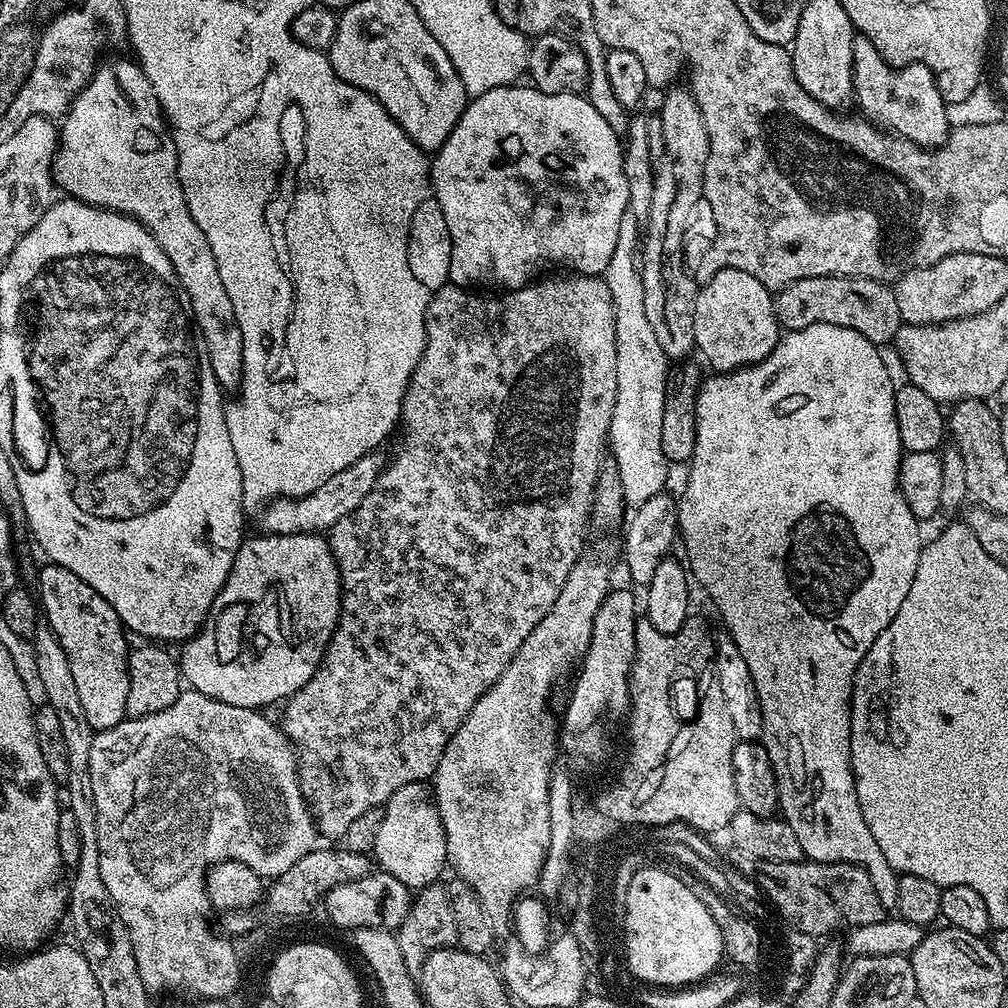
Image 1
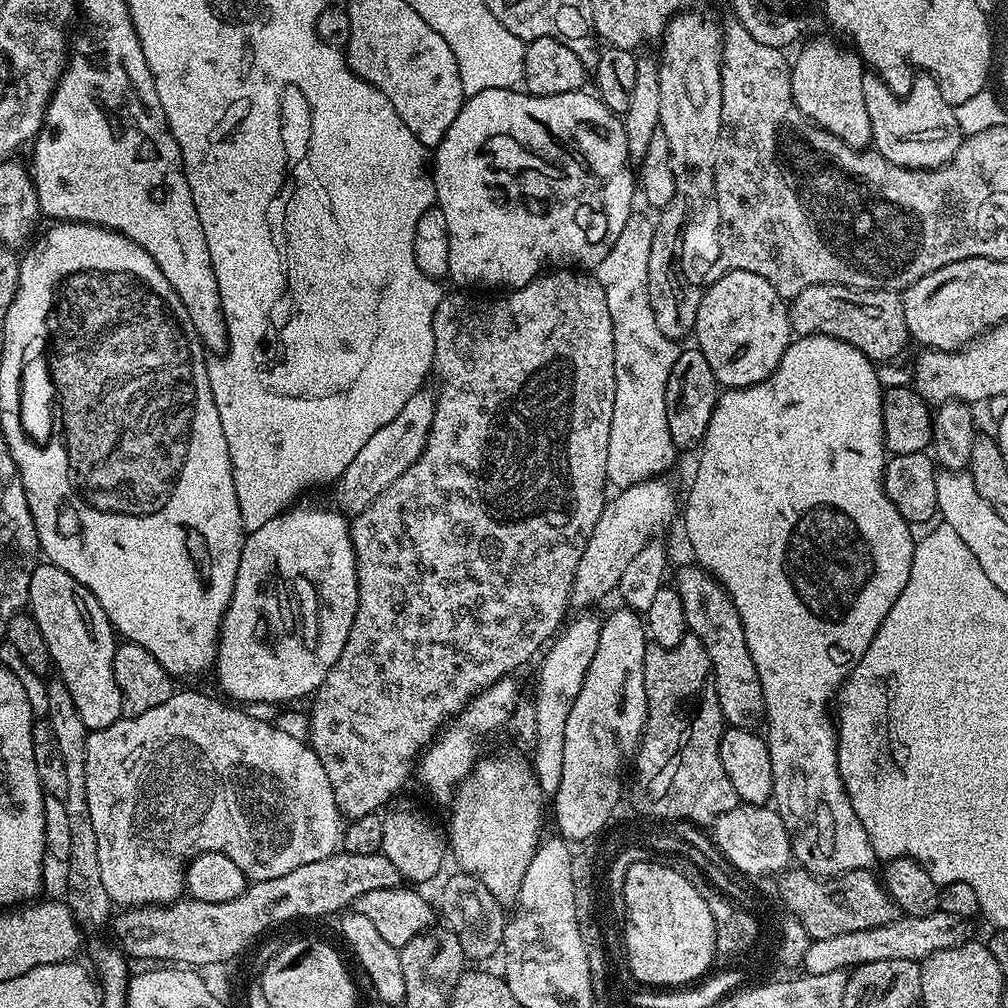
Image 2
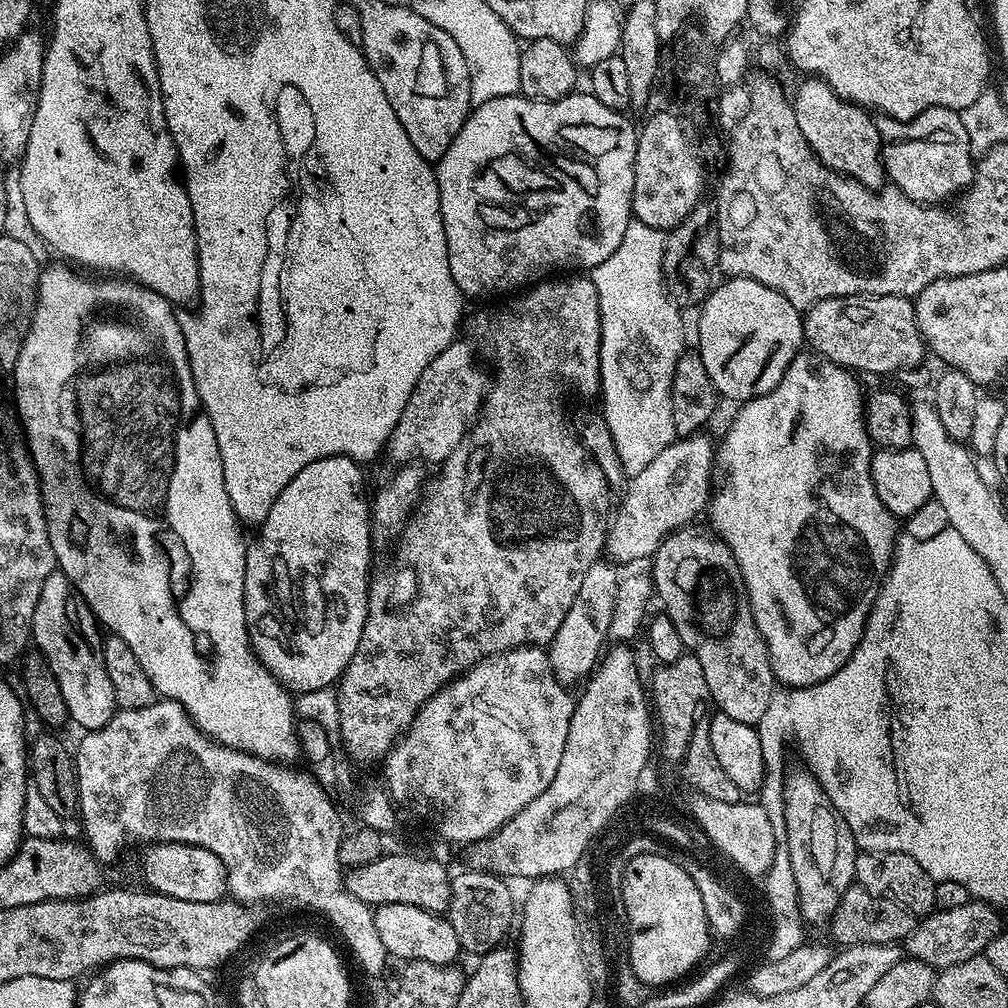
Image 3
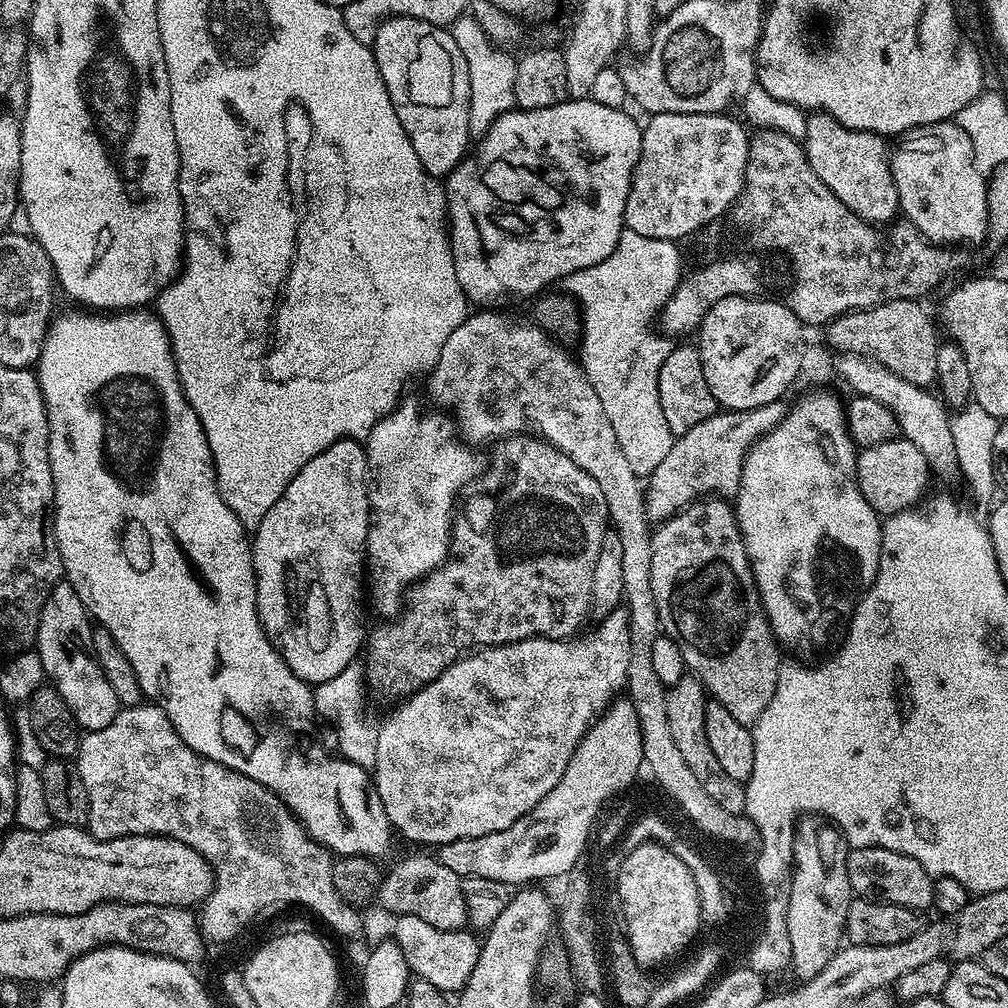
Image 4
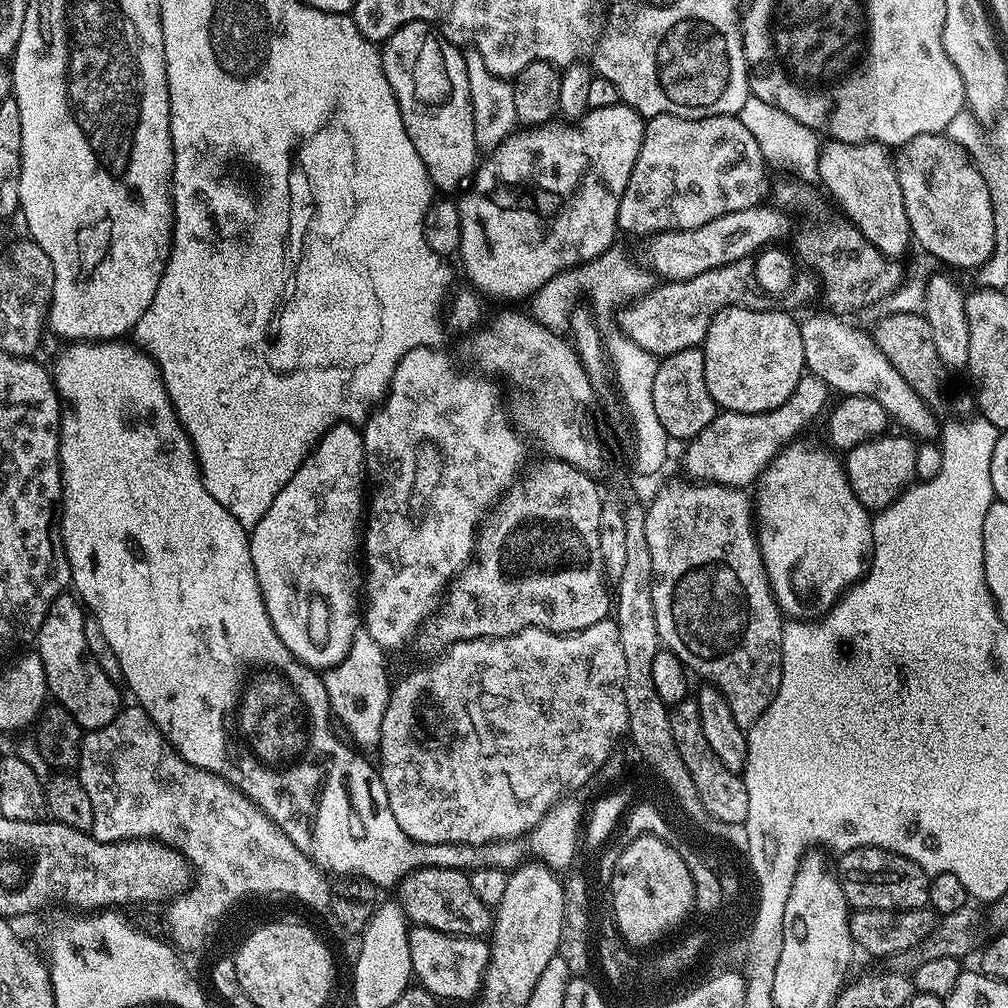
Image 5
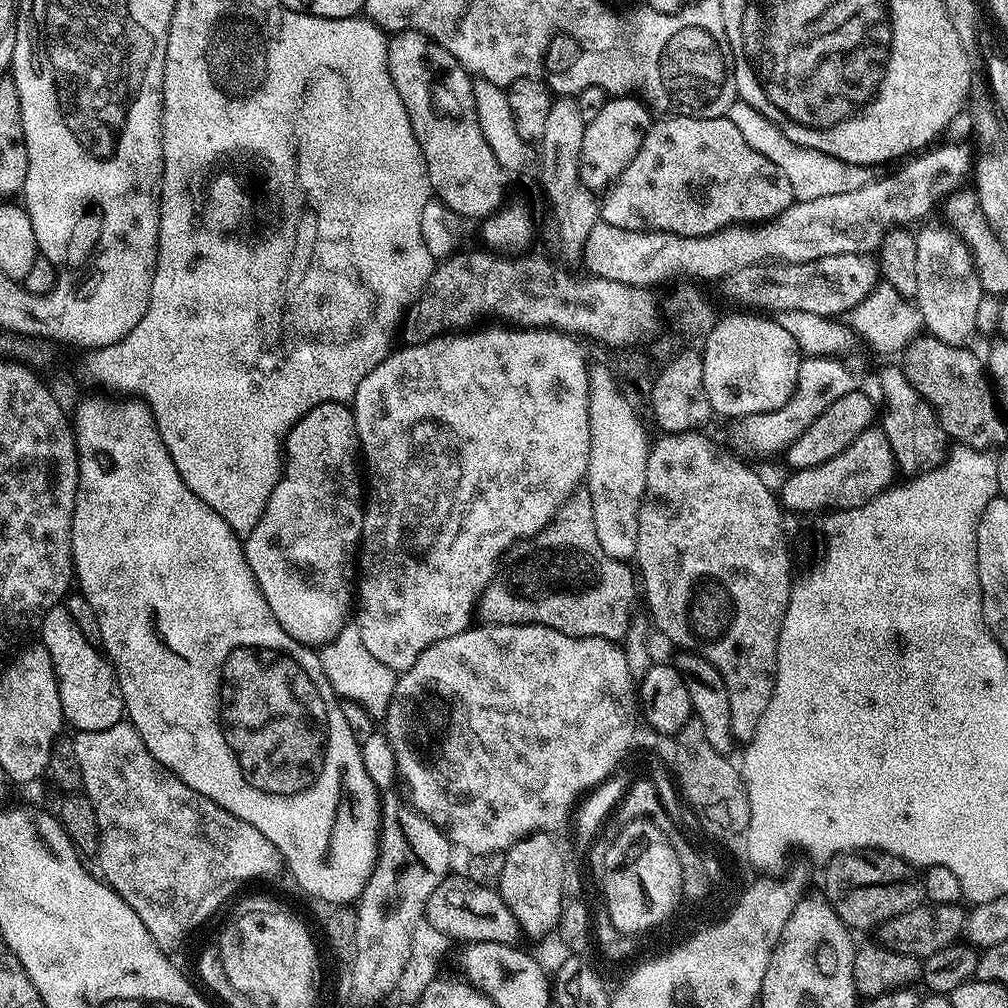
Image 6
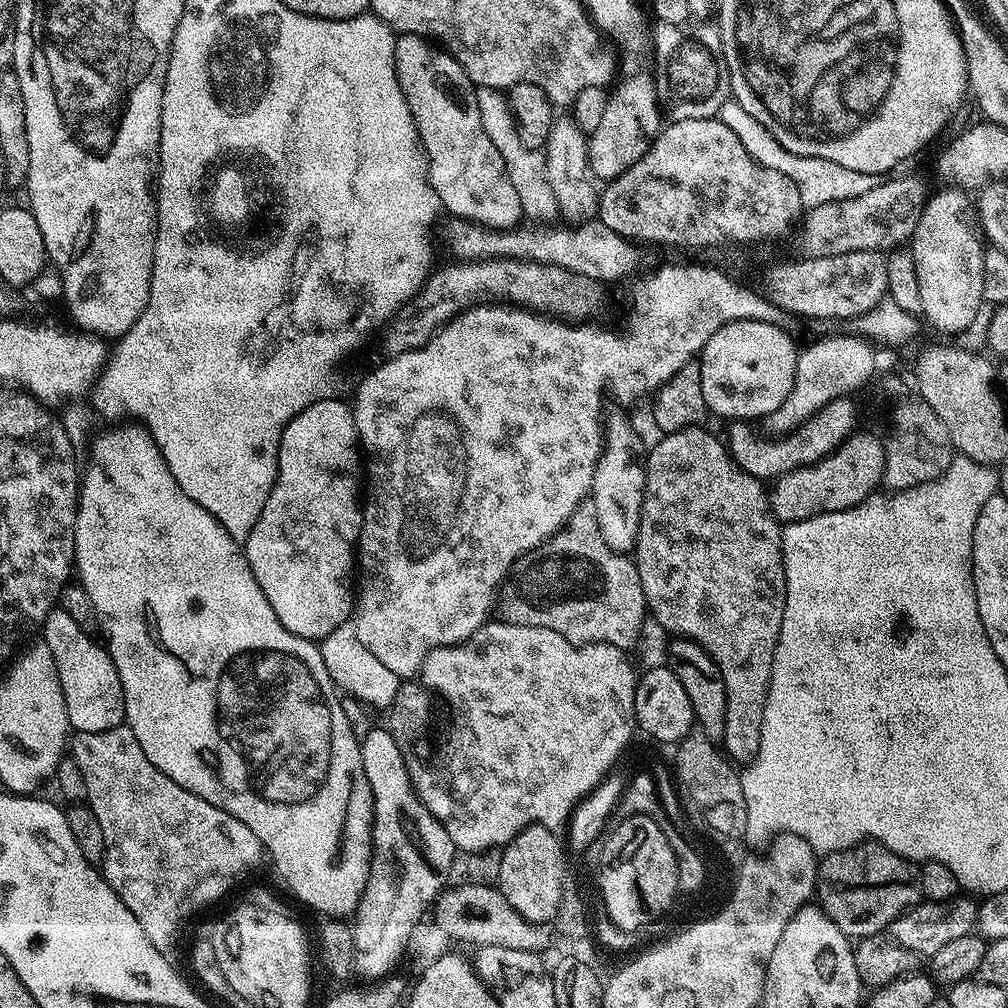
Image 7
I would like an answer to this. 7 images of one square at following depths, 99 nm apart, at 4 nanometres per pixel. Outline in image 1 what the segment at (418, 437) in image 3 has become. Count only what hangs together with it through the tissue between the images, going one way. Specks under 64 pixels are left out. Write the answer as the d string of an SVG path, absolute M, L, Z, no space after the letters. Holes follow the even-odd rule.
M379 451L367 452L358 462L346 466L334 478L322 482L318 490L314 490L305 496L280 496L271 504L264 505L259 513L261 533L270 536L289 536L290 534L302 535L303 532L315 532L317 534L327 533L346 514L350 514L370 494L374 482L386 467L385 457L380 457Z

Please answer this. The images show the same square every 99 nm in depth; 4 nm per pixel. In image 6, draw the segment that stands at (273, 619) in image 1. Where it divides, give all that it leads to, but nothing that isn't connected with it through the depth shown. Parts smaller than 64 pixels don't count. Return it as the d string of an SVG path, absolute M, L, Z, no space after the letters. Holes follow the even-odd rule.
M322 402L318 406L314 406L314 410L306 413L288 432L280 481L270 494L270 502L266 502L266 510L262 514L258 526L254 526L252 533L243 541L246 562L250 562L250 570L254 570L254 578L258 582L266 602L270 602L270 610L274 610L274 618L278 618L282 630L286 630L286 634L290 634L290 638L294 638L299 644L328 645L344 629L344 625L349 623L348 611L351 608L353 611L354 608L354 585L358 580L358 549L364 534L364 505L366 503L366 488L362 483L362 472L361 469L360 472L356 469L358 466L361 467L361 456L360 439L353 409L347 403L339 404L338 402Z

